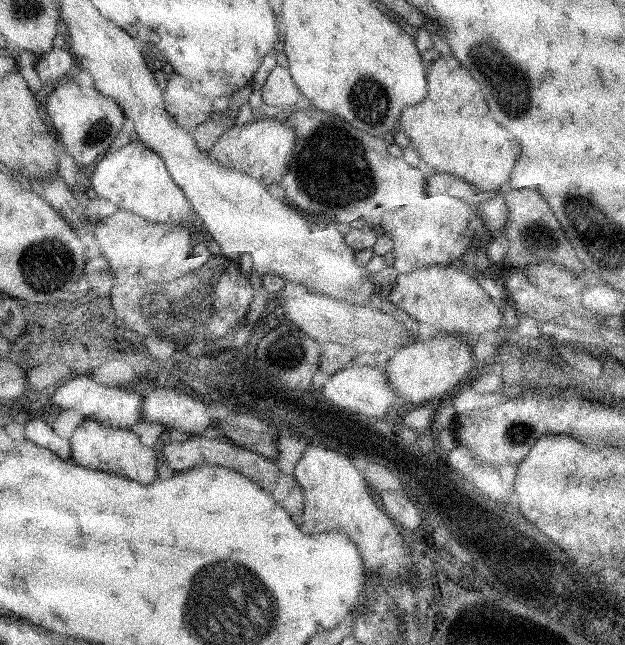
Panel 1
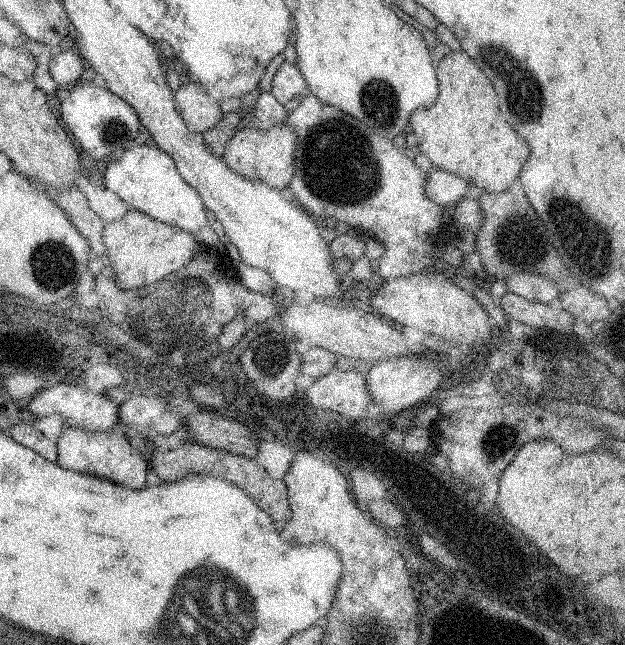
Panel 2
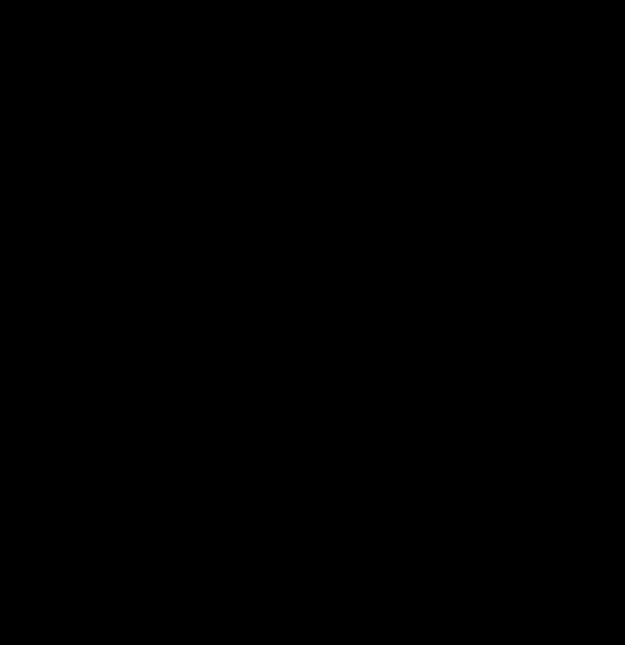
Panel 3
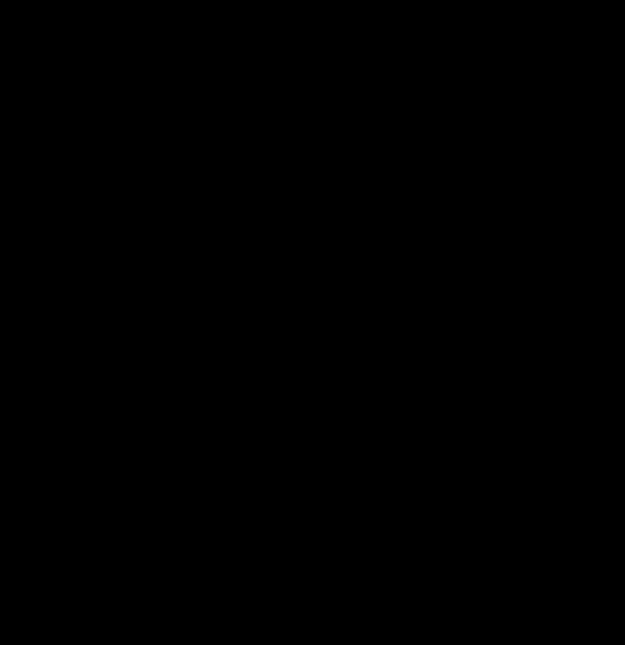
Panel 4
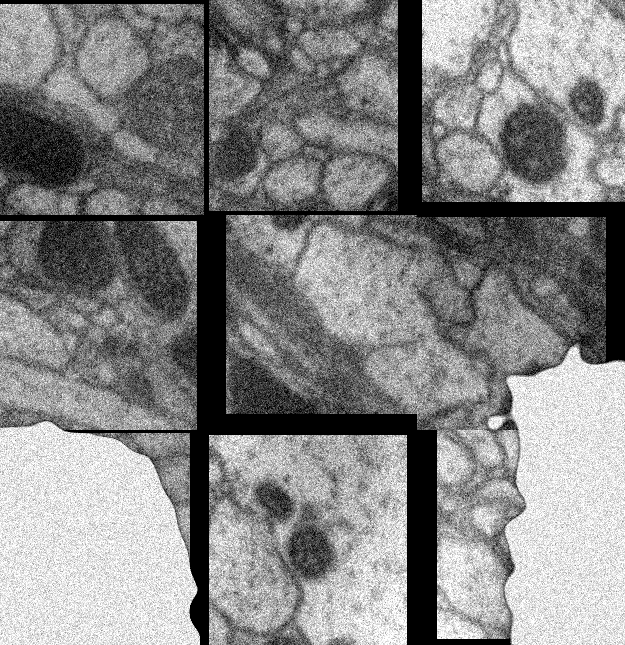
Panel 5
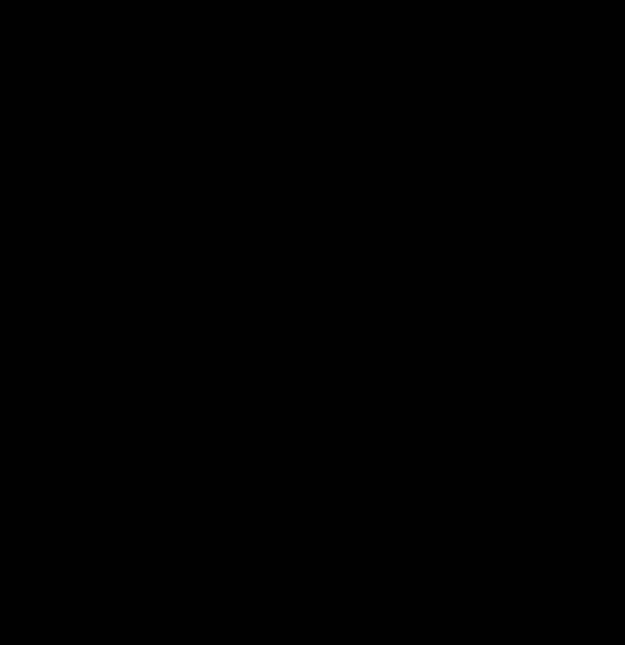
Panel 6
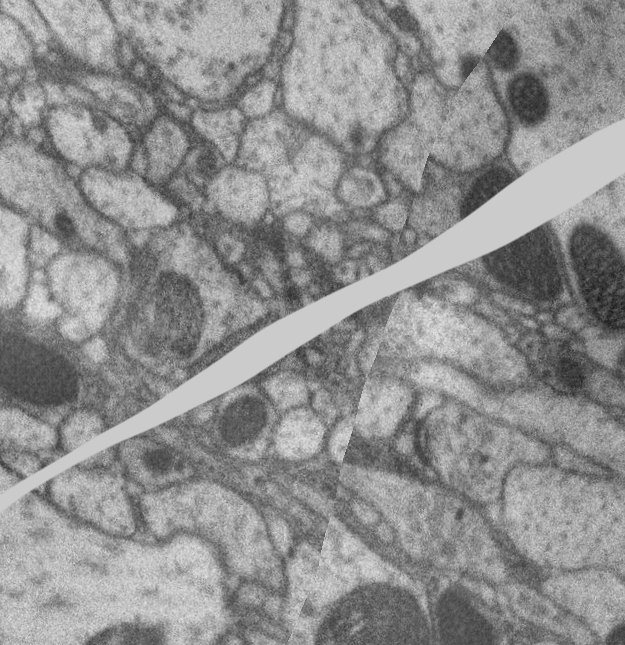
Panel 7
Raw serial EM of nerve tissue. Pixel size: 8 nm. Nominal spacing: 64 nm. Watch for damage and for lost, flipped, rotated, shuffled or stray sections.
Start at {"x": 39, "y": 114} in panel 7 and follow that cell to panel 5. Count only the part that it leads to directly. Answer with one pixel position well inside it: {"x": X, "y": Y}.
{"x": 483, "y": 516}

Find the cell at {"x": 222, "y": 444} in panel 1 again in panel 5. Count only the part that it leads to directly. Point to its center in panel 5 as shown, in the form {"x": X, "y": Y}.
{"x": 177, "y": 478}

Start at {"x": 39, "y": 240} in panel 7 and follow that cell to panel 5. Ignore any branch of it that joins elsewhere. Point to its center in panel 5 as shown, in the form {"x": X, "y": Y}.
{"x": 72, "y": 28}

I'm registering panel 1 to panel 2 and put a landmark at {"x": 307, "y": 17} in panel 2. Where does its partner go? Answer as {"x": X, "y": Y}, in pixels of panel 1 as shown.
{"x": 295, "y": 19}

